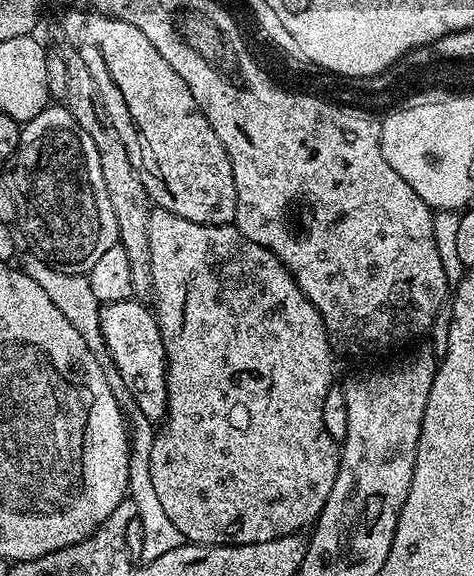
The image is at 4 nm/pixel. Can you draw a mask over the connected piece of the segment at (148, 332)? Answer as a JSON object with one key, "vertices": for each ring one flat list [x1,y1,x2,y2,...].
{"vertices":[[134,297,124,301,103,303,99,306,99,325,111,360,115,363,120,377,124,379,125,388,132,393,132,398,141,413,151,421,165,420,168,401,166,354,153,310,148,309,145,302]]}

